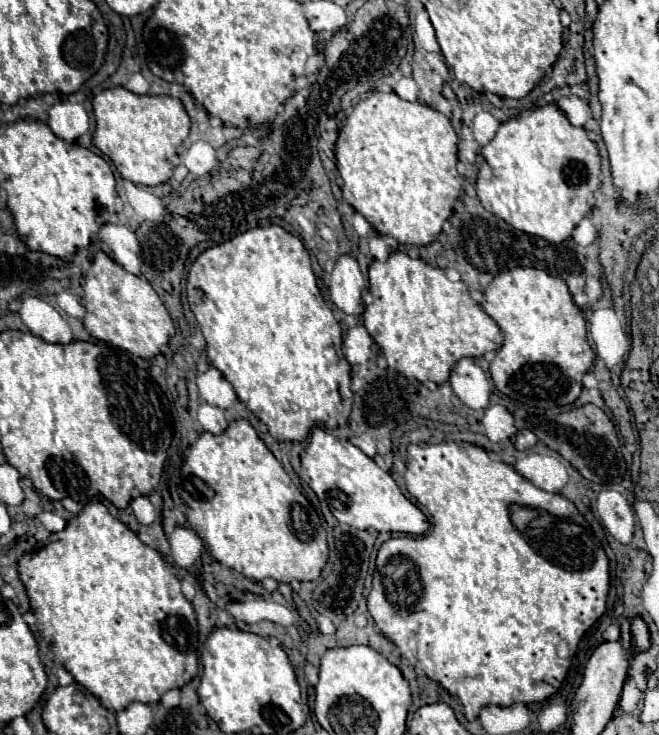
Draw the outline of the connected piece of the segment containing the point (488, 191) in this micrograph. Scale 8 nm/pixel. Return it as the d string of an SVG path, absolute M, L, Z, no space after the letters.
M555 103L543 105L525 117L531 121L519 121L511 117L501 123L497 135L481 149L477 195L487 211L501 217L511 227L529 235L543 237L551 243L561 243L571 237L577 223L591 211L591 205L587 201L595 201L595 191L599 189L599 151L587 137L585 129L571 125L565 113L561 113Z

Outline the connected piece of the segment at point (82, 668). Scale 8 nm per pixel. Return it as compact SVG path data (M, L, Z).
M99 501L87 503L83 507L83 511L73 519L73 523L69 523L65 527L65 531L53 533L49 537L49 541L41 549L25 553L21 557L21 561L19 561L19 575L21 575L21 581L23 581L25 589L27 589L27 595L29 595L29 601L31 601L31 611L35 613L37 623L41 627L41 635L51 645L53 661L57 665L65 667L79 685L89 689L89 693L93 693L101 701L101 705L105 705L105 709L111 709L111 711L119 713L121 709L125 709L133 701L141 701L141 703L149 703L149 705L159 703L163 693L167 693L169 689L181 689L185 683L189 683L197 675L197 671L199 671L199 659L197 659L197 617L195 617L195 611L193 611L191 603L181 593L179 579L171 573L171 567L167 565L167 561L163 561L159 551L149 547L149 545L145 545L137 537L137 533L133 533L119 519L111 517L103 503L99 503Z

